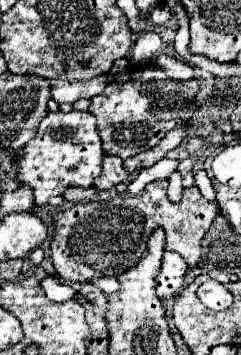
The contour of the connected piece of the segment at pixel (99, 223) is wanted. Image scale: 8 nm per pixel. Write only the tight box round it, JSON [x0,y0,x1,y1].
[51,180,219,282]

